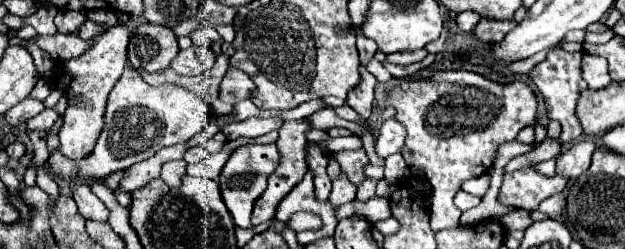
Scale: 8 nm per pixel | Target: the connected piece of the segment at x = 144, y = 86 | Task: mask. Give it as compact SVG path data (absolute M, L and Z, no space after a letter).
M126 67L122 77L110 91L104 115L104 129L90 157L82 161L68 161L60 151L54 151L52 157L48 159L48 169L56 177L66 177L72 181L100 179L120 169L128 169L134 163L140 163L156 155L164 147L188 141L190 137L198 135L208 121L210 121L210 105L196 93L176 83L164 83L152 87L142 79L142 75L136 69Z

